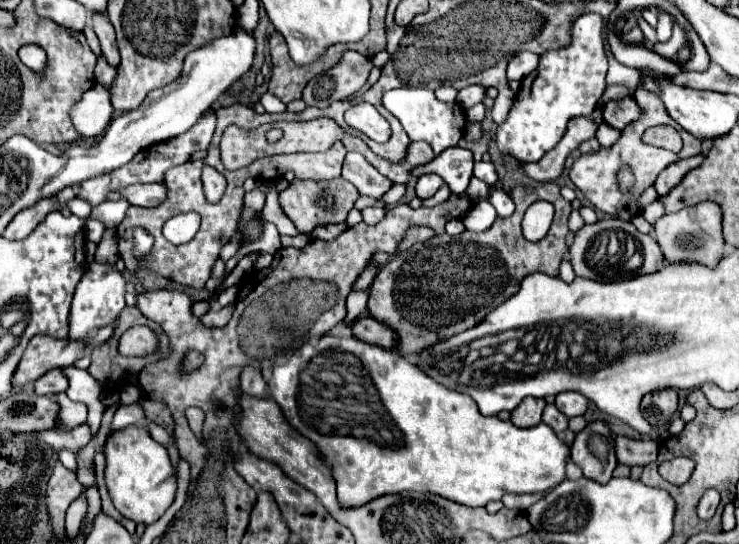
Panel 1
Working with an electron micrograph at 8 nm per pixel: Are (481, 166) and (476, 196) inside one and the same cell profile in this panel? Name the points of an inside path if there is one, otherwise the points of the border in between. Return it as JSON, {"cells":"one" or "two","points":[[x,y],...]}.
{"cells":"two","points":[[473,175],[476,176],[478,179],[485,181],[490,186]]}

